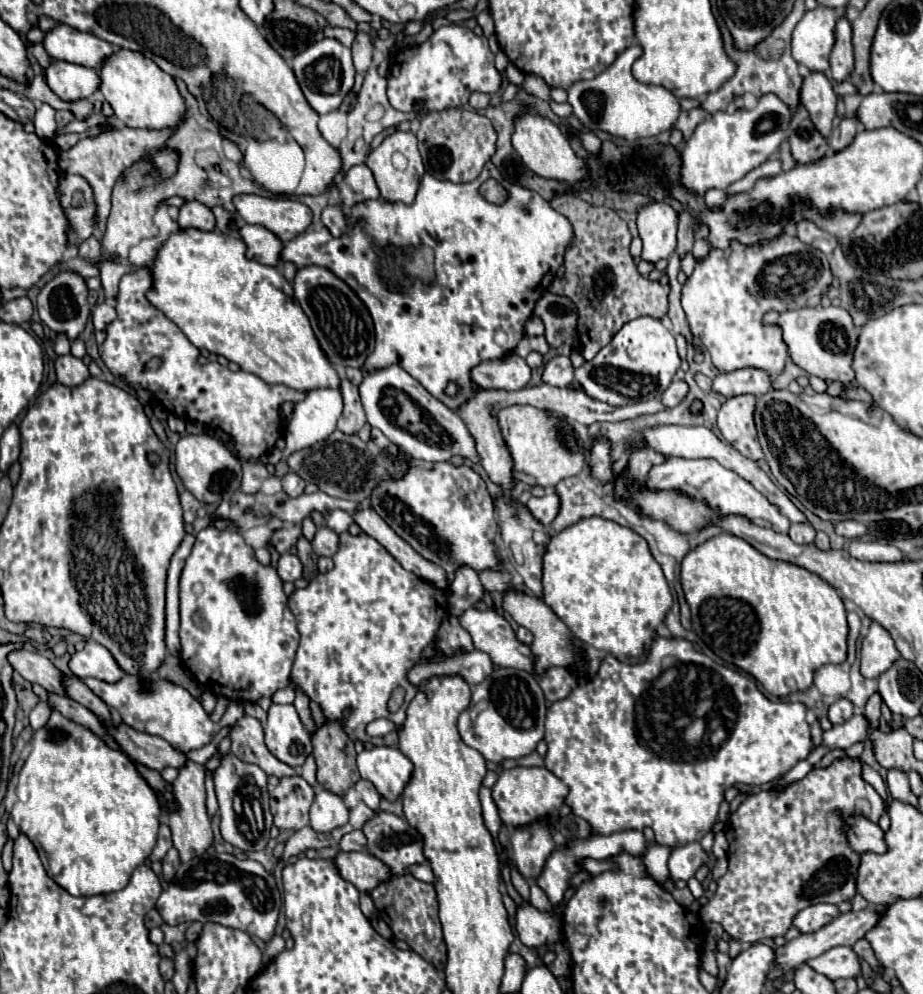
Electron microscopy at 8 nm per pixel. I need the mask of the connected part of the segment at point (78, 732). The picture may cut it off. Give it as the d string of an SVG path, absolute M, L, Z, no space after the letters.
M51 712L47 724L33 732L31 754L19 772L17 800L11 816L19 830L35 844L47 874L61 888L73 896L93 896L121 890L129 882L131 872L149 858L157 842L159 800L125 752L109 748L95 732L59 712Z

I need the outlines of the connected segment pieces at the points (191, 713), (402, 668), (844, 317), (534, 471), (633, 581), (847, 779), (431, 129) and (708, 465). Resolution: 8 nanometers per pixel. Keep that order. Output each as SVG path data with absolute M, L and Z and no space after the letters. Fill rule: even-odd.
M123 676L115 684L107 684L97 678L87 678L87 688L93 694L97 694L107 706L119 710L125 724L129 724L131 728L135 728L139 732L161 736L171 746L175 746L183 752L203 748L205 744L211 742L215 732L219 732L225 726L233 725L245 714L243 704L232 701L220 721L211 722L211 718L205 714L203 706L185 688L171 684L171 682L163 682L159 678L155 678L151 682L151 690L145 690L141 680L135 676Z
M343 532L339 536L339 550L333 556L333 562L335 568L331 572L315 576L307 588L295 590L295 594L289 598L289 608L297 618L297 630L301 634L291 680L323 708L327 718L341 718L343 710L351 710L351 714L343 720L343 726L353 740L375 746L397 746L397 732L371 738L367 736L365 726L375 718L387 718L397 726L403 724L405 710L417 694L417 688L407 682L405 674L419 660L421 650L435 640L435 632L441 620L447 616L447 594L443 590L431 590L431 584L423 582L413 572L403 570L391 558L391 554L367 534L351 536L349 532ZM399 686L405 690L405 702L397 712L391 714L387 710L387 702L391 692Z
M803 306L799 310L785 310L785 312L767 312L763 316L763 324L779 326L783 332L783 342L787 344L789 358L803 368L811 376L819 376L823 380L839 380L839 382L853 382L853 352L857 346L857 330L851 322L847 310L837 306Z
M507 406L499 410L497 414L499 428L503 434L503 440L509 448L511 462L513 462L513 478L529 484L529 486L555 486L559 480L577 476L583 470L585 456L583 452L569 452L557 438L557 426L561 424L561 418L533 408L533 406Z
M601 516L581 518L565 530L551 536L543 552L543 602L565 622L571 634L595 646L607 654L613 654L621 662L639 662L645 658L655 628L665 620L673 604L669 584L663 576L659 562L653 558L649 544L643 536L631 528L623 528L617 522Z
M837 758L827 768L815 768L807 778L781 790L761 790L749 796L727 820L729 870L717 880L713 900L701 908L703 922L719 922L741 942L785 936L795 914L811 904L841 904L857 894L855 874L859 852L851 850L843 826L847 818L865 816L877 822L883 800L863 780L861 758Z
M447 108L441 112L427 112L421 118L421 128L417 132L417 138L425 172L455 184L475 180L497 148L497 132L491 120L473 108L471 110Z
M667 458L665 464L651 468L649 478L647 478L647 486L655 488L655 490L679 488L689 496L701 498L707 504L717 506L721 510L721 514L743 514L751 522L755 522L757 526L771 528L775 532L787 532L791 526L789 518L783 516L781 510L767 496L763 496L759 490L755 490L755 486L751 486L751 482L739 478L739 474L723 468L719 462L709 460L709 458L701 458L701 460Z

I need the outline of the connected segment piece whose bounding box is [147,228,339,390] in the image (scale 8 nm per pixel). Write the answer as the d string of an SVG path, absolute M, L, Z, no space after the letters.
M179 228L177 232L173 232L165 242L163 246L157 250L157 256L155 256L155 262L151 266L151 274L153 274L153 286L151 290L147 292L147 300L159 308L171 322L175 322L181 332L199 348L199 350L209 350L213 354L221 354L225 356L227 360L239 364L245 372L251 372L255 376L259 376L261 380L269 382L269 384L285 384L285 386L291 386L295 390L315 390L315 388L339 388L339 376L337 372L333 370L333 366L329 364L327 356L323 354L323 350L319 348L319 342L311 330L311 324L307 320L307 316L303 314L301 306L295 302L293 298L293 288L291 284L283 278L283 274L275 268L275 266L265 266L261 262L255 262L255 260L249 260L245 258L245 242L233 234L223 234L223 232L217 232L217 230L211 230L211 232L205 232L205 230L197 230L197 228Z

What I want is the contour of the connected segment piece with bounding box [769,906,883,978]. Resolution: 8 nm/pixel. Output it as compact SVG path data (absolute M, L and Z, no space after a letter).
M869 906L861 912L847 912L847 914L841 914L839 918L835 918L831 924L823 926L821 930L817 930L813 934L801 934L799 938L787 942L783 948L775 948L777 956L775 956L775 966L769 972L769 978L783 976L783 974L791 972L795 966L799 966L801 962L807 962L809 958L815 958L833 946L853 946L859 938L863 938L869 930L873 930L879 924L881 914L883 914L883 908L875 908L875 906Z

